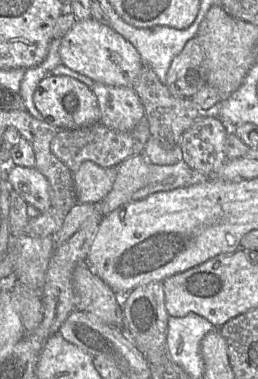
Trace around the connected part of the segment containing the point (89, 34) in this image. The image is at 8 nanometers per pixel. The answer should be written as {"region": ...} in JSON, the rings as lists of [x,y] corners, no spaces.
{"region":[[[89,18],[76,20],[60,39],[58,49],[61,64],[90,78],[93,82],[108,86],[132,87],[142,67],[136,49],[111,27]]]}

